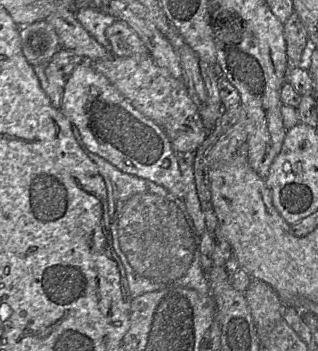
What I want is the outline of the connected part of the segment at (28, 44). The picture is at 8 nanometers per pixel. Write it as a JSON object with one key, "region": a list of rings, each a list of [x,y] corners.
{"region":[[[45,20],[20,26],[20,41],[22,53],[32,66],[48,64],[60,49],[56,32]]]}

